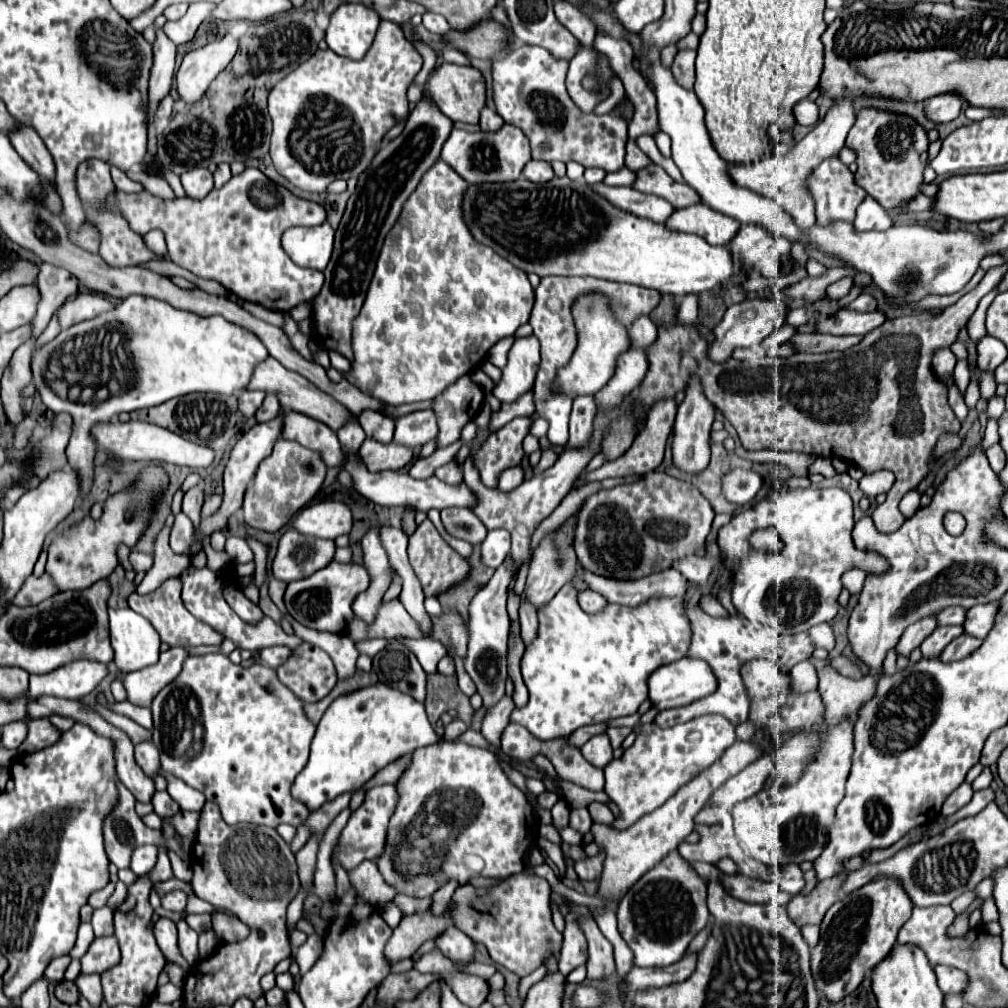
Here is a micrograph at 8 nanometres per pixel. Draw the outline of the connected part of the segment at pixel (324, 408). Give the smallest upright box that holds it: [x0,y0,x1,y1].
[247,357,353,431]

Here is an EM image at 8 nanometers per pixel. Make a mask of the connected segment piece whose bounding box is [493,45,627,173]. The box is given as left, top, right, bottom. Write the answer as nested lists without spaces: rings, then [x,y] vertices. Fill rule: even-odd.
[[[519,45],[509,55],[493,61],[493,101],[497,107],[497,113],[503,117],[505,123],[519,127],[525,137],[531,143],[531,155],[537,161],[577,161],[583,167],[599,167],[607,173],[619,171],[625,167],[625,141],[627,141],[627,121],[623,117],[623,111],[611,111],[605,115],[597,113],[583,113],[575,101],[567,93],[565,77],[567,77],[569,61],[553,57],[543,47],[533,45]]]

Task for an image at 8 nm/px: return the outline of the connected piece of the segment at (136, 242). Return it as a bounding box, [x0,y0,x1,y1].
[75,159,167,267]

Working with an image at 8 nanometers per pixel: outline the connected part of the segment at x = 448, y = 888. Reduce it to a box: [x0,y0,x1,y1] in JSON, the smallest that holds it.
[431,879,459,915]

